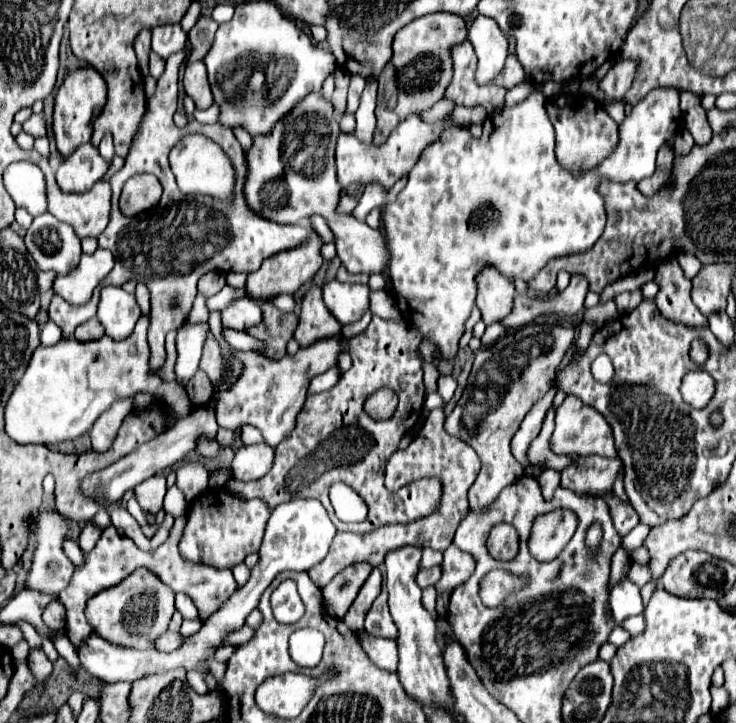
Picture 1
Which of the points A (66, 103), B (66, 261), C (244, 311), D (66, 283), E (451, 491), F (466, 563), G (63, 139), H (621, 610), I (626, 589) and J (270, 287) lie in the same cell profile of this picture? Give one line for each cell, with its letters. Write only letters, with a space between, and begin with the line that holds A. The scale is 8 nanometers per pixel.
A G
B
C
D
E
F
H I
J

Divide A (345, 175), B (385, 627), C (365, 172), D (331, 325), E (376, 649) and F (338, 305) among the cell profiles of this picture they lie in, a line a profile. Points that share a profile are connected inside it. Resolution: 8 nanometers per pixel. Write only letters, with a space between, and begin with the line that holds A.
A C
B
D
E
F

